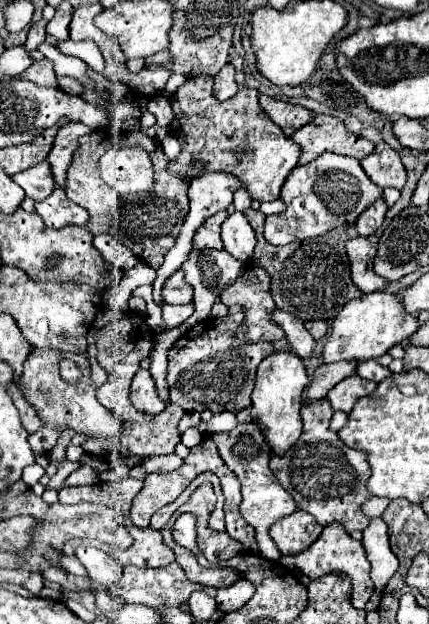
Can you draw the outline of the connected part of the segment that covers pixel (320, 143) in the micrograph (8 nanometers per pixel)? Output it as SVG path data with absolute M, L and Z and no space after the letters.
M315 115L315 119L311 123L297 129L291 137L295 143L301 145L299 165L317 159L323 151L363 159L375 147L371 141L347 131L343 121L339 121L331 115Z

